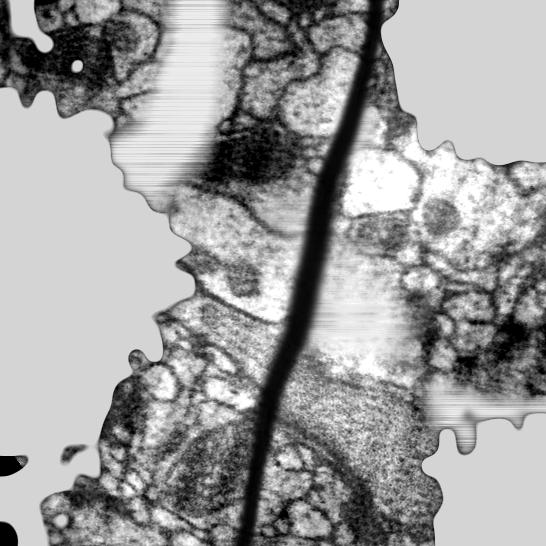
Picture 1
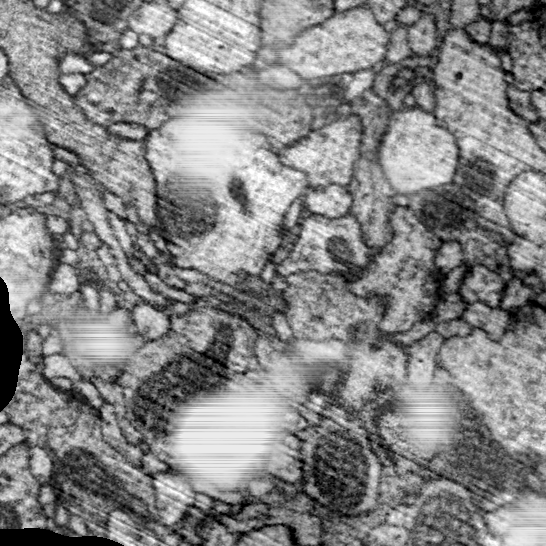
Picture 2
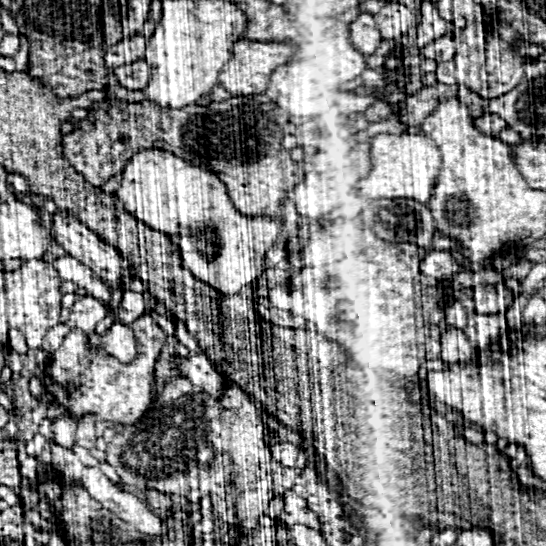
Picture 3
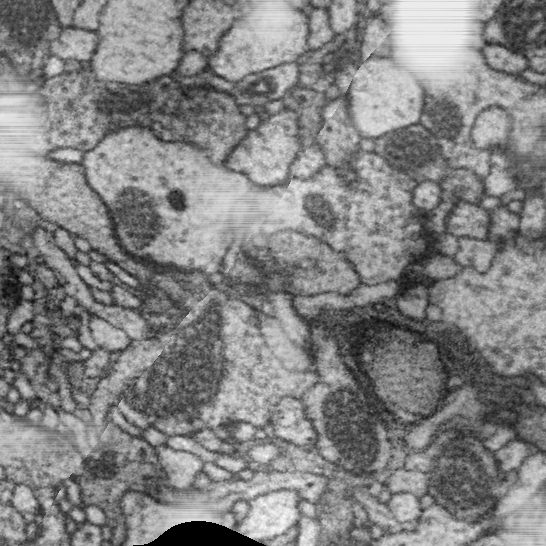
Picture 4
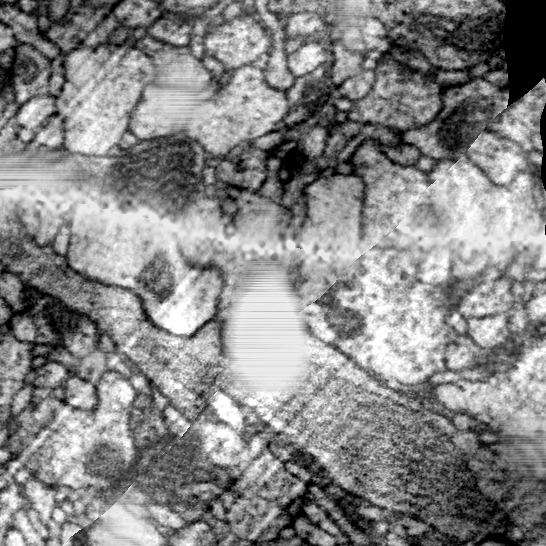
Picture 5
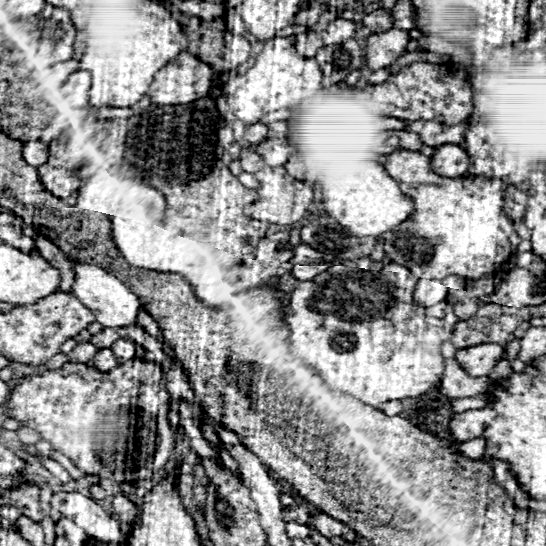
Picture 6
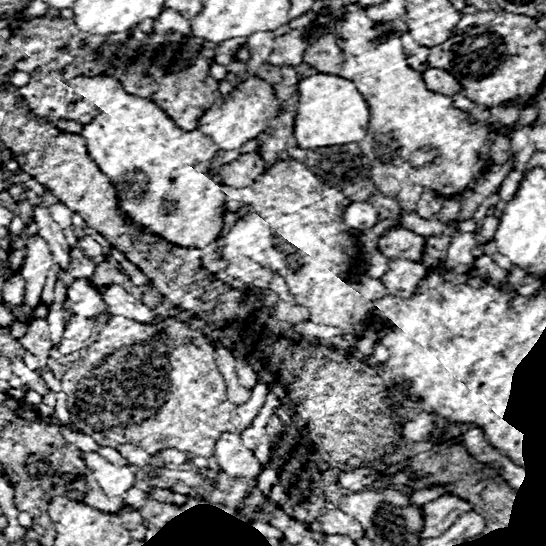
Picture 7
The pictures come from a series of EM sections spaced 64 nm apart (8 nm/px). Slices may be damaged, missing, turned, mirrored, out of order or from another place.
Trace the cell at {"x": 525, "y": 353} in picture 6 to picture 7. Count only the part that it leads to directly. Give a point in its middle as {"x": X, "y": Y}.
{"x": 460, "y": 259}

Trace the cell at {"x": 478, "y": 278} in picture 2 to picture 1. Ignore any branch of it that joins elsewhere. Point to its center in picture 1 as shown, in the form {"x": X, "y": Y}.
{"x": 459, "y": 307}

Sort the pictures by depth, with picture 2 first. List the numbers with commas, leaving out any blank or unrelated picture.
2, 4, 7, 1, 3, 5, 6

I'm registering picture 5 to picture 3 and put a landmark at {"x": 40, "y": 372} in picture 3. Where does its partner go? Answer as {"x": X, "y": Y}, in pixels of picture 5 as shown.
{"x": 9, "y": 440}

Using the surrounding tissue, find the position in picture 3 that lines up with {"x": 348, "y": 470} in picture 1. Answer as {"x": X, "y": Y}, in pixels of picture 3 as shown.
{"x": 337, "y": 463}

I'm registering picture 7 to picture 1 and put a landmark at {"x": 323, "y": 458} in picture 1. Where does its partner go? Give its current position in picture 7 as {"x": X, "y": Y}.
{"x": 267, "y": 401}

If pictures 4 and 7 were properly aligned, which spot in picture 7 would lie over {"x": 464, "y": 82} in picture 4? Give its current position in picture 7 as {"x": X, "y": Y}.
{"x": 405, "y": 106}

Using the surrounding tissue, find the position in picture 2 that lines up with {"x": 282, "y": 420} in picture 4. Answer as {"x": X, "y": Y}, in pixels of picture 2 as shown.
{"x": 276, "y": 457}

